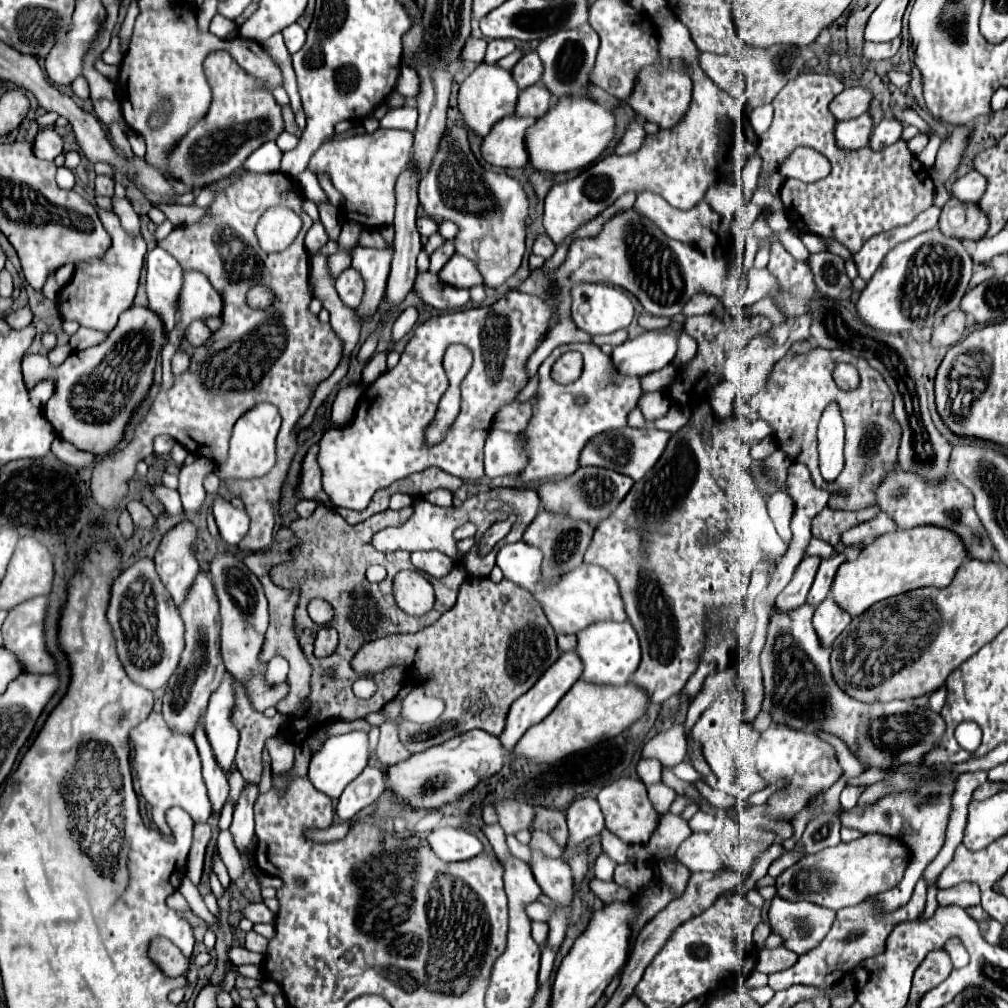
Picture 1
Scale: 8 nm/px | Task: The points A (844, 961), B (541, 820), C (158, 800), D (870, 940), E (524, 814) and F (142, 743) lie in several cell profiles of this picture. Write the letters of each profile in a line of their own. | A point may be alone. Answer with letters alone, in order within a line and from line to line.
A D
B
C F
E

